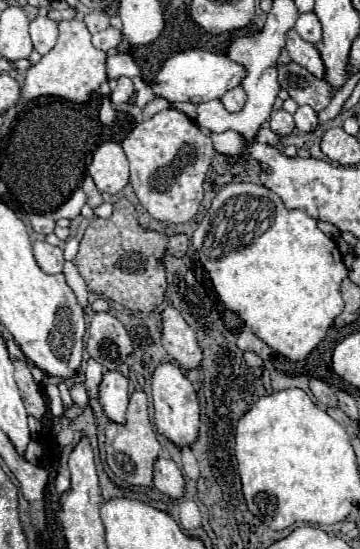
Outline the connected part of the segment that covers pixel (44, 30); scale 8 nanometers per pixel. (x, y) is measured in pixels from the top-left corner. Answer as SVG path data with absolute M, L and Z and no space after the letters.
M36 16L30 22L30 36L32 44L40 54L48 54L58 38L58 22L50 20L48 16Z

